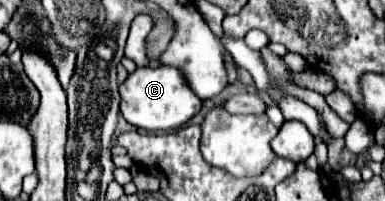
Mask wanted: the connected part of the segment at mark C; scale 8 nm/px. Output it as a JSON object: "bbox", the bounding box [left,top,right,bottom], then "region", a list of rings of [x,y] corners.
{"bbox":[119,65,201,131],"region":[[[159,65],[155,69],[151,67],[137,67],[121,85],[119,85],[119,93],[121,93],[121,115],[135,127],[139,129],[147,129],[147,131],[167,131],[167,129],[179,129],[183,127],[195,113],[199,113],[201,109],[201,99],[193,93],[193,89],[189,87],[185,75],[175,67],[175,65]]]}

